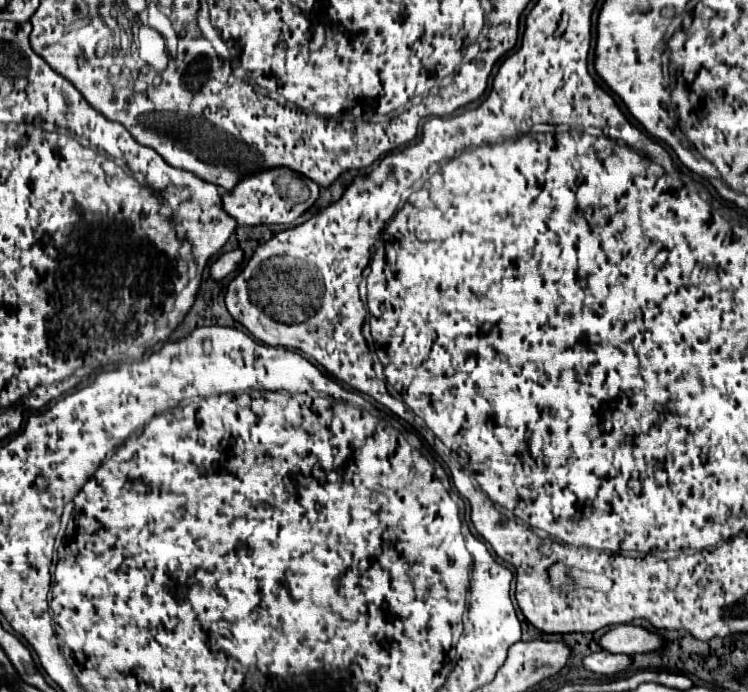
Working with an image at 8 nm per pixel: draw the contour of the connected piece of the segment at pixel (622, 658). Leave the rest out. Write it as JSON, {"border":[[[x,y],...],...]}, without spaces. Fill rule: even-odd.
{"border":[[[606,650],[590,654],[588,658],[584,658],[584,668],[596,672],[596,674],[618,674],[622,670],[626,670],[632,664],[632,656],[628,654],[610,654]]]}

